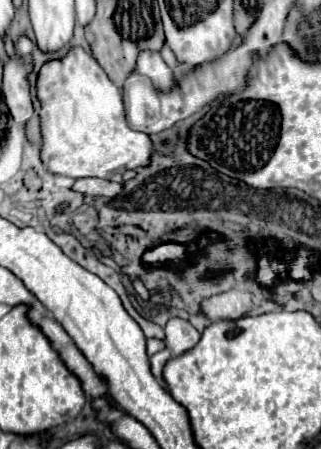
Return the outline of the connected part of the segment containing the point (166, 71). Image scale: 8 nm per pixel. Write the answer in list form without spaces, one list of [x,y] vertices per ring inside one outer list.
[[[143,51],[137,57],[137,71],[151,79],[157,91],[171,91],[175,87],[173,71],[155,51]]]

